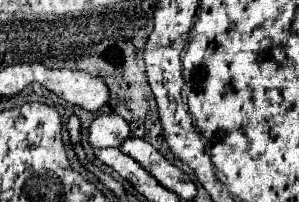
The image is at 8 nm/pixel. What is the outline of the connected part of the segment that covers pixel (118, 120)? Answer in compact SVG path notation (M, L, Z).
M104 112L96 116L90 124L88 142L94 148L120 148L128 138L130 138L128 122L114 112Z

